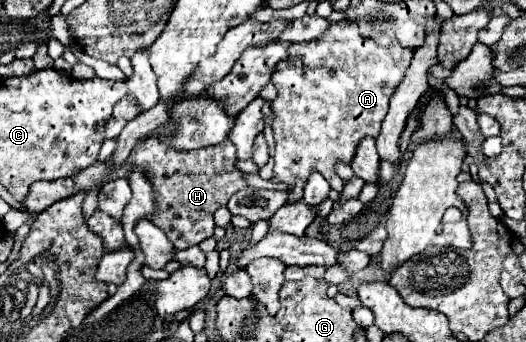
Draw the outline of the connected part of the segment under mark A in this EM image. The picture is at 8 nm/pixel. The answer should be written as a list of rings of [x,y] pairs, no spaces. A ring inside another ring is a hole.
[[[340,20],[328,28],[328,32],[316,40],[292,44],[288,58],[276,64],[272,82],[278,96],[272,102],[272,130],[274,130],[274,178],[284,182],[288,188],[296,184],[296,178],[308,180],[310,172],[320,172],[326,180],[336,174],[336,164],[352,164],[354,152],[364,138],[378,138],[382,120],[388,112],[388,100],[394,88],[402,82],[406,68],[410,66],[414,50],[402,48],[400,44],[378,46],[370,38],[362,38],[358,22]]]

